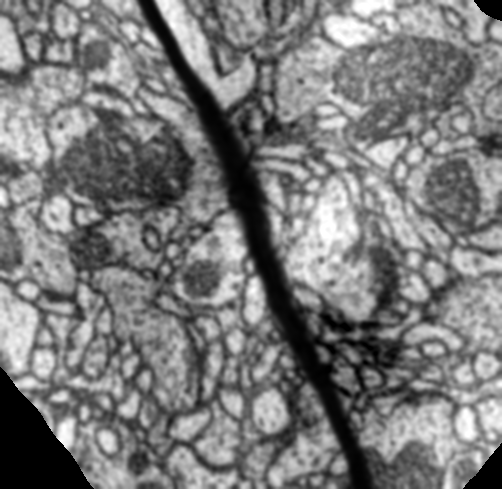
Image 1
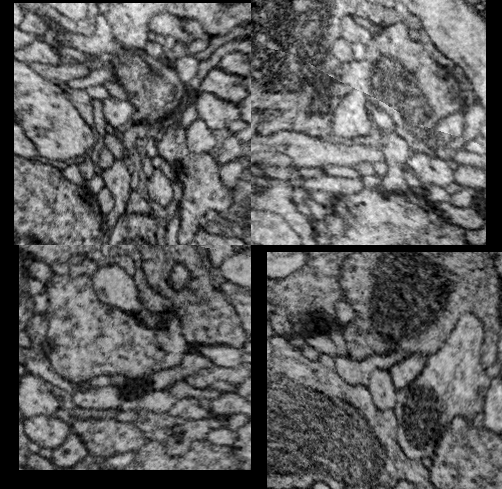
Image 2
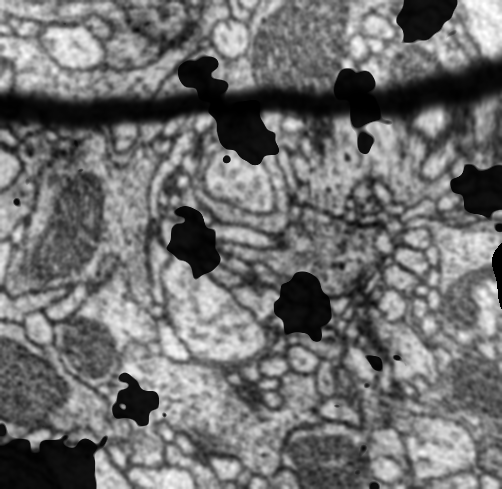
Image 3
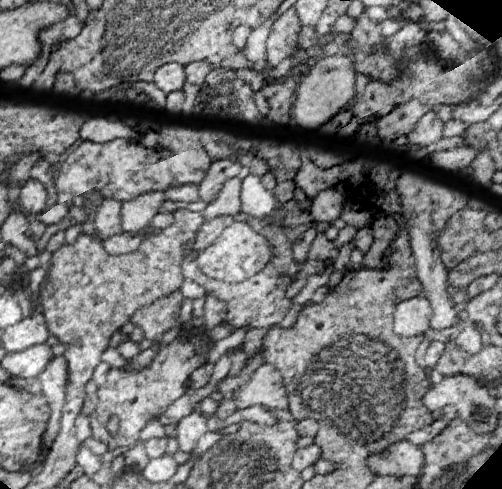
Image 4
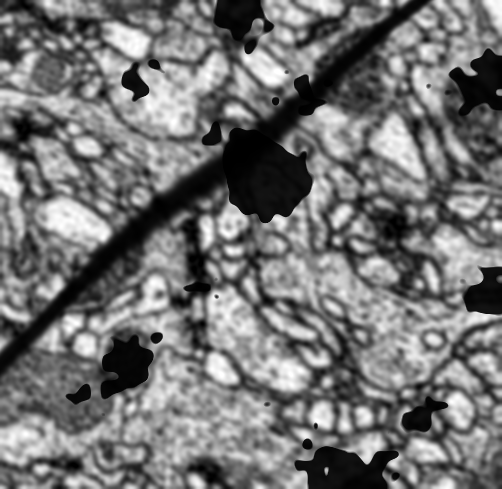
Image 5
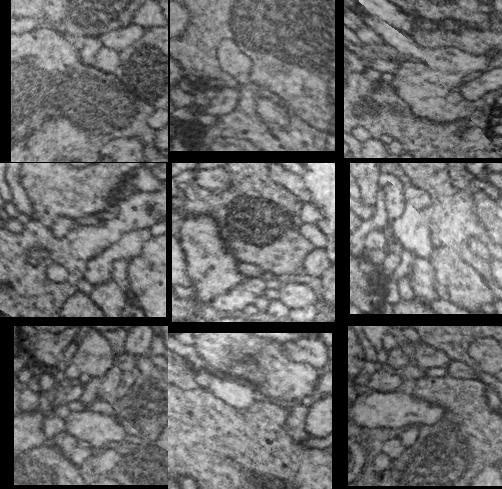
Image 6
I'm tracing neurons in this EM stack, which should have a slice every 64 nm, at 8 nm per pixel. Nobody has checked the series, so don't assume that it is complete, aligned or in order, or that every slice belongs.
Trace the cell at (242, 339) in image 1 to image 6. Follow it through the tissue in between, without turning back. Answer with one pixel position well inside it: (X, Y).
(321, 421)

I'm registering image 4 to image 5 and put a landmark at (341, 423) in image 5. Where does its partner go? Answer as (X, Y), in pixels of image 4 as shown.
(15, 205)

